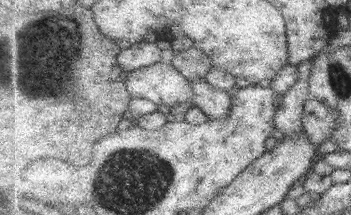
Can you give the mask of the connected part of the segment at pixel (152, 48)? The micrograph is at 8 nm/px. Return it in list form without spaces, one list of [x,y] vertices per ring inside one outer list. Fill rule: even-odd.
[[[156,37],[131,44],[129,48],[122,50],[118,57],[118,64],[125,73],[150,67],[160,61],[162,61],[162,48],[156,44]]]

